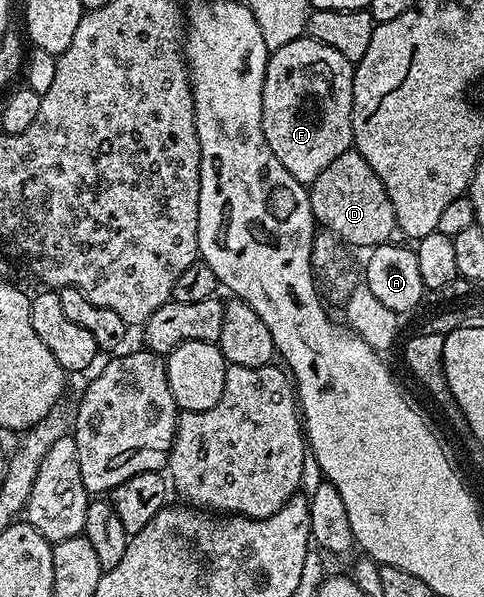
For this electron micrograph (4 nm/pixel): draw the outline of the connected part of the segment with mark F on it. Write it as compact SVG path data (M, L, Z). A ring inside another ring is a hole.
M300 38L291 41L288 45L282 45L274 49L268 55L267 69L265 70L265 86L263 87L263 129L265 130L265 142L269 142L269 150L273 150L273 154L277 154L277 162L281 162L281 166L285 166L285 170L289 170L289 174L293 174L293 178L297 178L297 182L301 182L304 186L310 186L317 178L317 174L321 174L321 170L325 170L325 166L329 166L329 162L333 162L333 158L341 158L341 154L345 154L352 147L351 111L353 110L354 77L355 69L352 61L345 59L341 54L337 54L337 50L333 50L333 46L325 46L321 42L310 38Z

